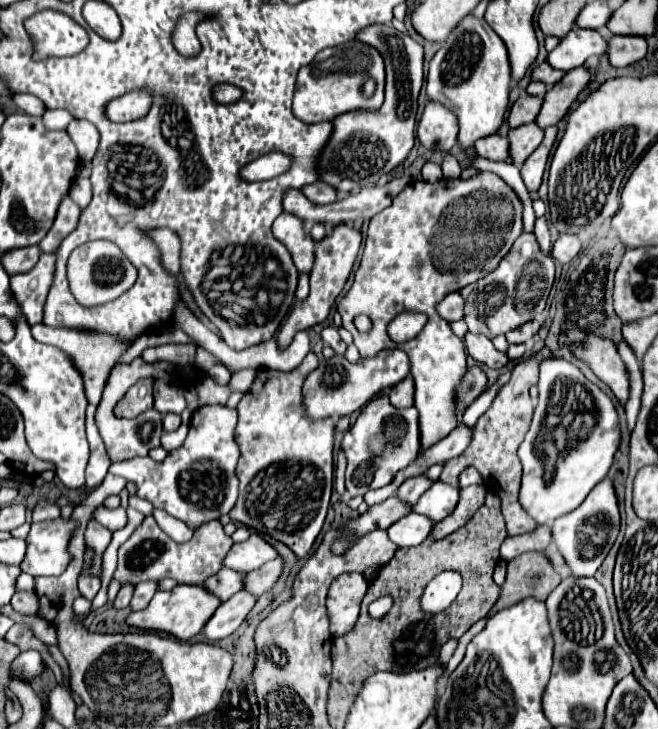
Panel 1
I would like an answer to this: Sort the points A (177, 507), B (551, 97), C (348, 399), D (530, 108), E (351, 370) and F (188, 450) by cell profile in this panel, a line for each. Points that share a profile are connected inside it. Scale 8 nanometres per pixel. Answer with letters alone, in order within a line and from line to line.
A F
B
C E
D

